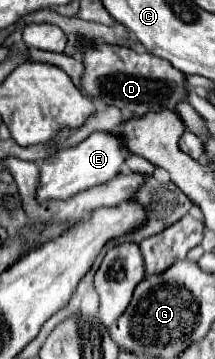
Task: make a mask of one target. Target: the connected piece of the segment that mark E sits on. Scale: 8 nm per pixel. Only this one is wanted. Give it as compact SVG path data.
M94 132L78 146L60 150L58 156L48 158L40 164L40 180L38 180L38 190L36 190L38 202L44 204L48 200L66 200L78 194L80 190L88 190L92 186L108 182L120 172L120 166L128 154L130 152L124 150L122 140L108 132Z

